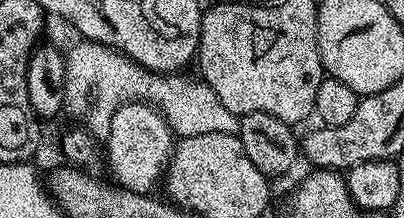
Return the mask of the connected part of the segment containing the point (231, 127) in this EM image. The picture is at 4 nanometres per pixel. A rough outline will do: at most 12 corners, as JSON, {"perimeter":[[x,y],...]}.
{"perimeter":[[89,40],[65,55],[65,108],[108,140],[131,101],[178,138],[237,134],[204,81]]}

